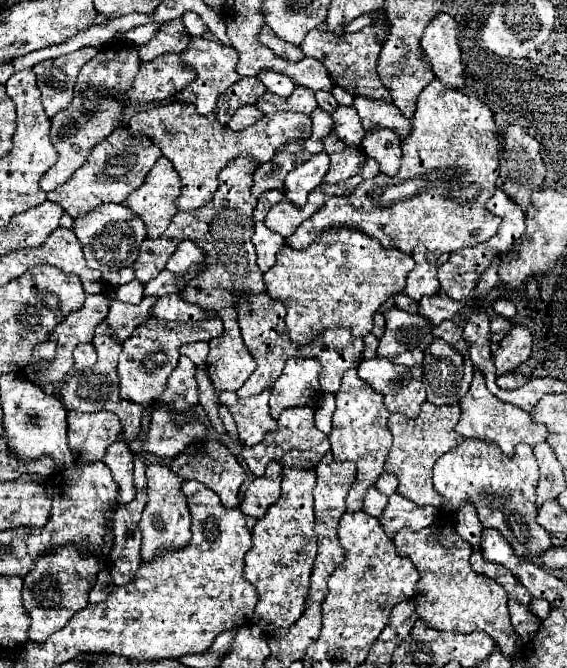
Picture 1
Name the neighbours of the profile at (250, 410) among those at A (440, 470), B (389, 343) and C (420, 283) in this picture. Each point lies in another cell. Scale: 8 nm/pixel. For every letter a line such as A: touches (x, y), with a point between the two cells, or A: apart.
A: apart
B: apart
C: apart

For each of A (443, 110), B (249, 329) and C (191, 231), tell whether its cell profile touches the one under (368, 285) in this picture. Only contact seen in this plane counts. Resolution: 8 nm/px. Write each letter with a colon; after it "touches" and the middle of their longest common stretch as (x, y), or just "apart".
A: touches (353, 229)
B: touches (285, 317)
C: touches (264, 282)

